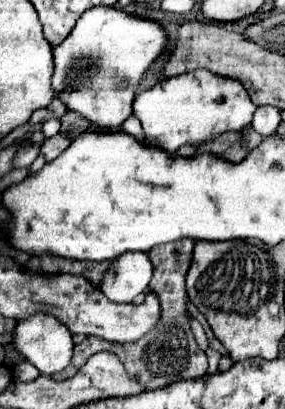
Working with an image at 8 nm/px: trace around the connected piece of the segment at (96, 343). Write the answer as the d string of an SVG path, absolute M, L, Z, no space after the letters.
M182 240L182 242L176 242L176 244L162 244L162 246L152 248L148 252L150 262L154 266L154 276L152 276L152 282L150 282L150 290L154 294L158 294L160 306L162 306L162 318L160 318L158 326L148 334L148 338L142 338L142 340L132 342L132 344L116 344L116 342L108 342L108 340L100 340L100 338L90 336L84 342L74 346L72 364L66 368L66 372L56 374L54 378L56 380L72 378L78 372L78 368L82 368L86 364L86 360L92 354L102 352L102 350L114 352L122 360L126 372L132 378L136 378L138 382L142 382L142 386L146 390L166 388L166 386L170 386L174 382L180 382L180 380L202 378L206 374L208 360L206 360L204 350L200 350L200 346L196 344L196 340L192 336L192 330L190 330L190 324L188 324L188 318L186 318L186 312L188 312L186 300L188 298L186 298L184 276L186 276L186 270L190 268L192 248L194 248L192 240Z

